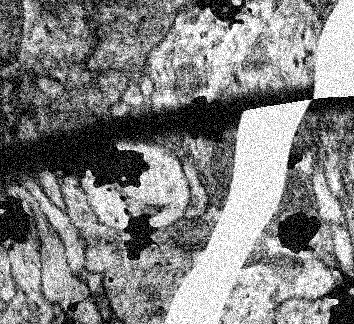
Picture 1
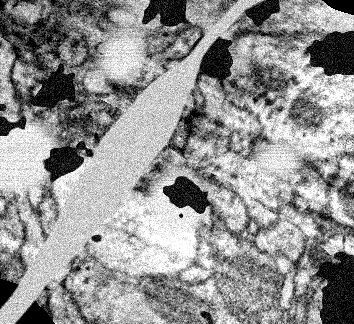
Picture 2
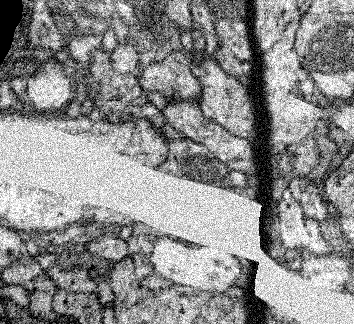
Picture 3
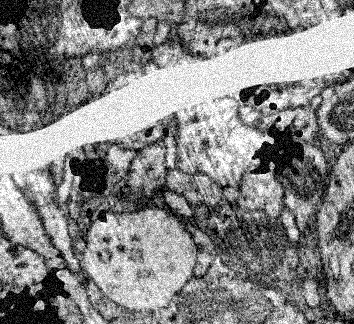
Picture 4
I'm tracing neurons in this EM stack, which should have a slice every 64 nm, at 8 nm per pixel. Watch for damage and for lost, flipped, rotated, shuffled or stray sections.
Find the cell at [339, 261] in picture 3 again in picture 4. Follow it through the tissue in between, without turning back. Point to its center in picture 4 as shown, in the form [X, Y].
[311, 292]

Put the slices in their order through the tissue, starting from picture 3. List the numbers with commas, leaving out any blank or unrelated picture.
3, 1, 2, 4

